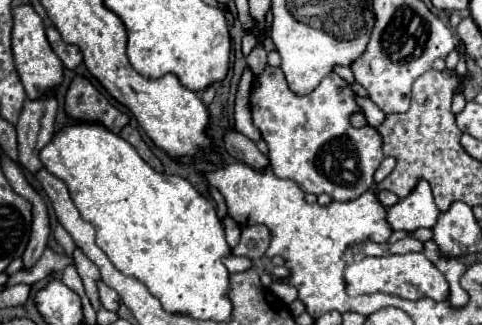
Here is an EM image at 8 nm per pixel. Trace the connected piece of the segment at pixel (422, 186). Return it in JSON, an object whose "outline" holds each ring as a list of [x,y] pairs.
{"outline":[[[419,181],[405,199],[387,209],[387,223],[391,225],[391,229],[405,233],[413,233],[421,227],[435,227],[437,217],[439,211],[435,207],[427,181]]]}

